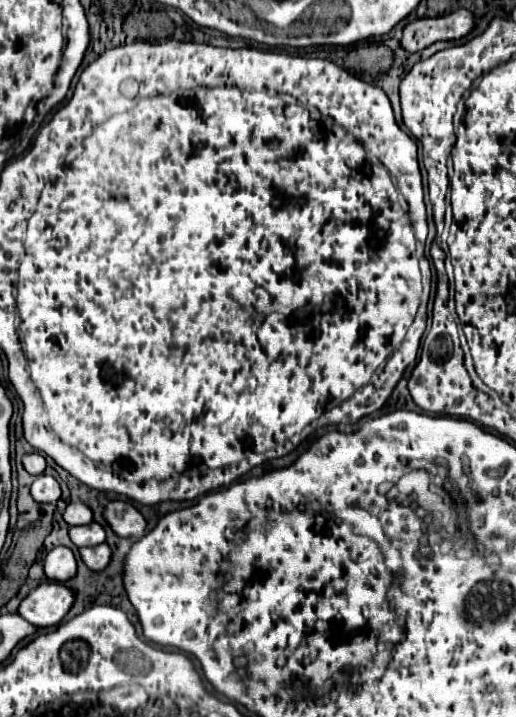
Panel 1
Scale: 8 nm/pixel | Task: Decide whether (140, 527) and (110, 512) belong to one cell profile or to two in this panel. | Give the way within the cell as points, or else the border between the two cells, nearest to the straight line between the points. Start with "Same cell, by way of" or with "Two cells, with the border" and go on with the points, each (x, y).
Same cell, by way of (110, 516)

